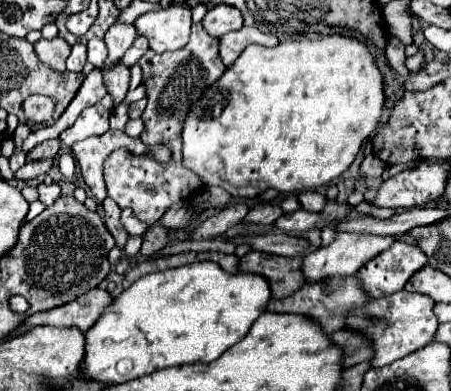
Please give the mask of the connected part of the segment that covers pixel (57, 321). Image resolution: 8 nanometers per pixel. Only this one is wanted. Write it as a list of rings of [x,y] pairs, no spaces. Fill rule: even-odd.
[[[88,290],[84,296],[46,310],[46,312],[36,312],[34,316],[28,316],[22,324],[20,324],[20,332],[24,332],[26,328],[34,328],[40,324],[50,324],[50,326],[78,326],[82,332],[86,332],[88,328],[92,328],[96,324],[96,320],[100,318],[100,314],[112,304],[112,296],[108,294],[108,290]]]

